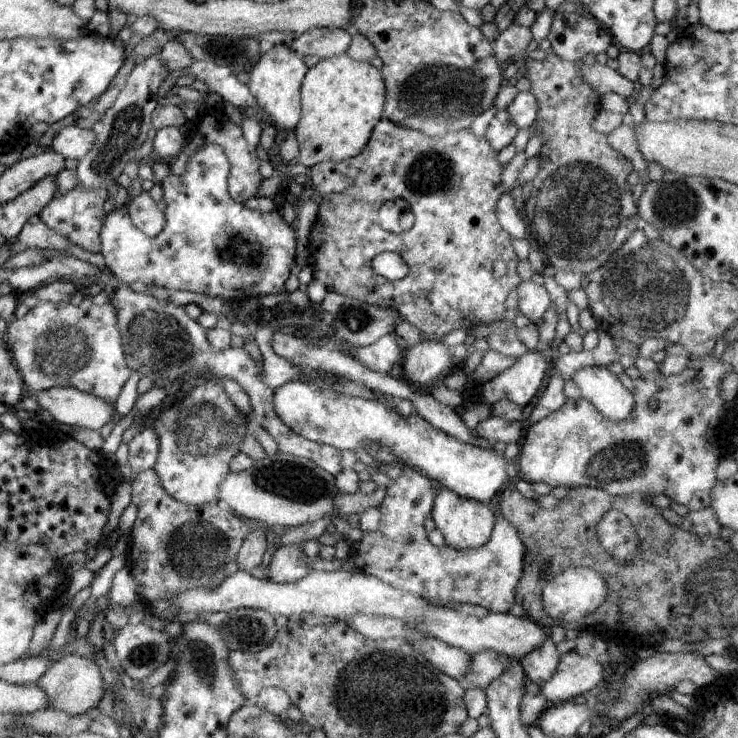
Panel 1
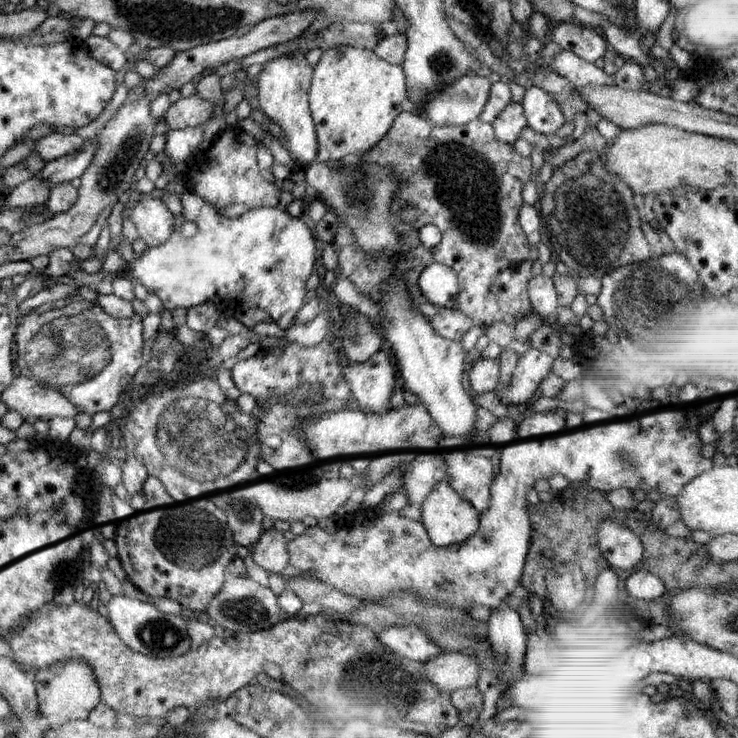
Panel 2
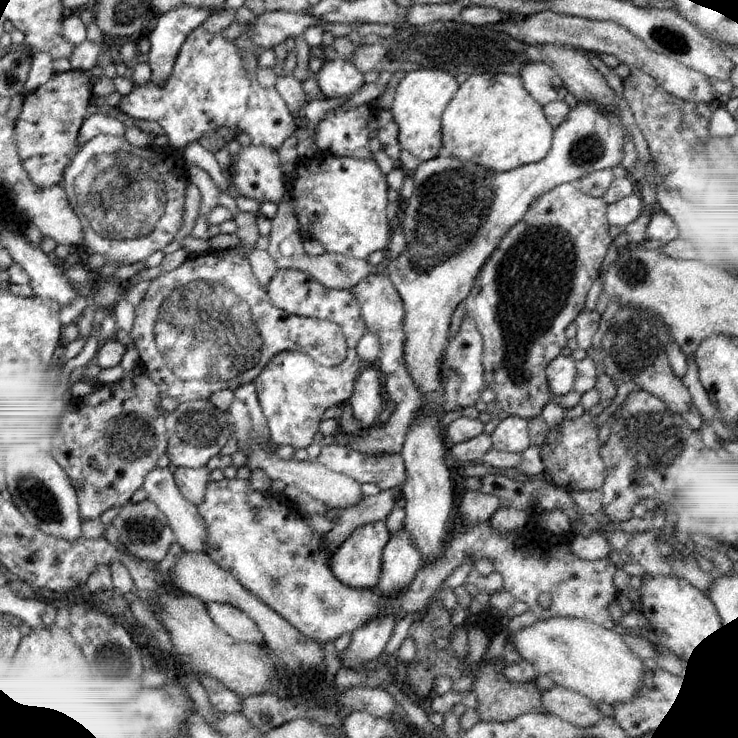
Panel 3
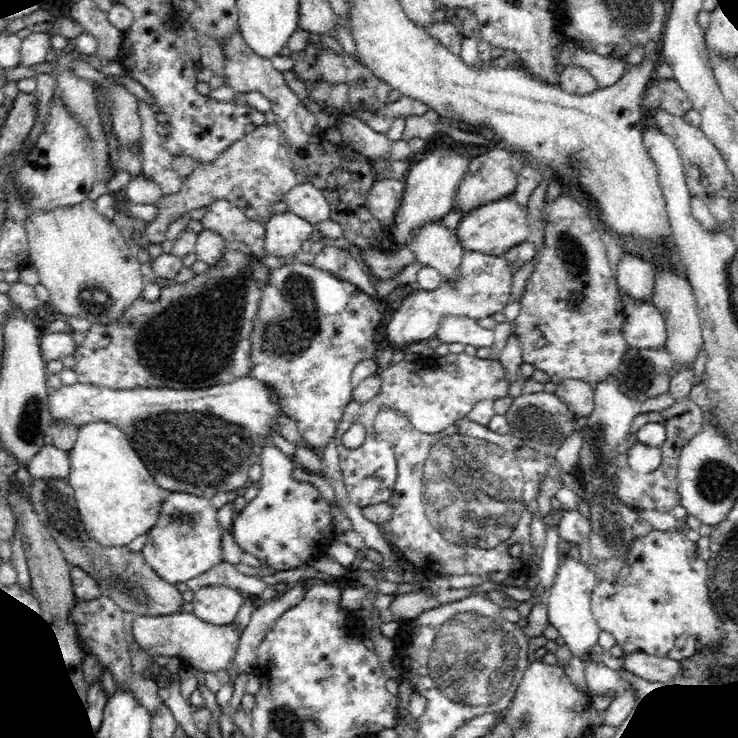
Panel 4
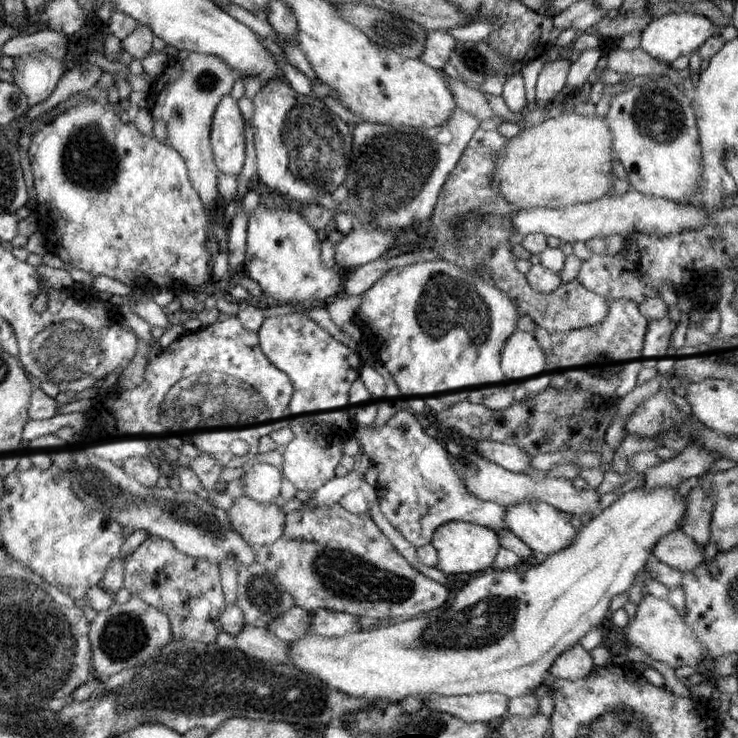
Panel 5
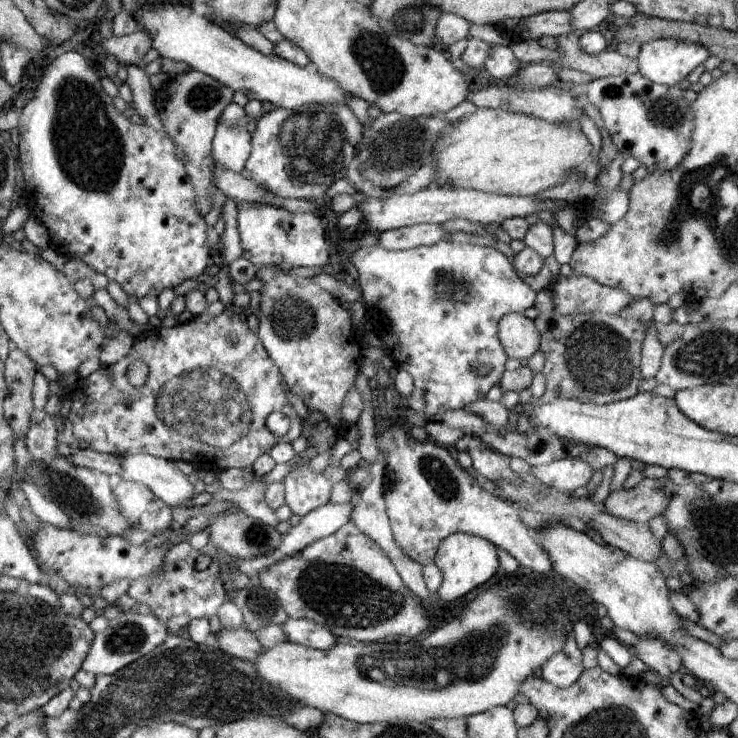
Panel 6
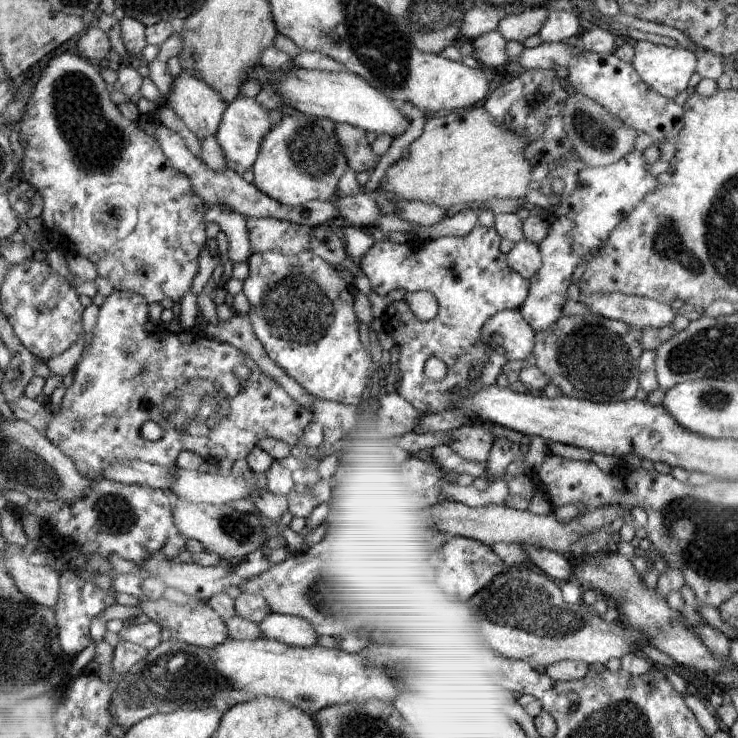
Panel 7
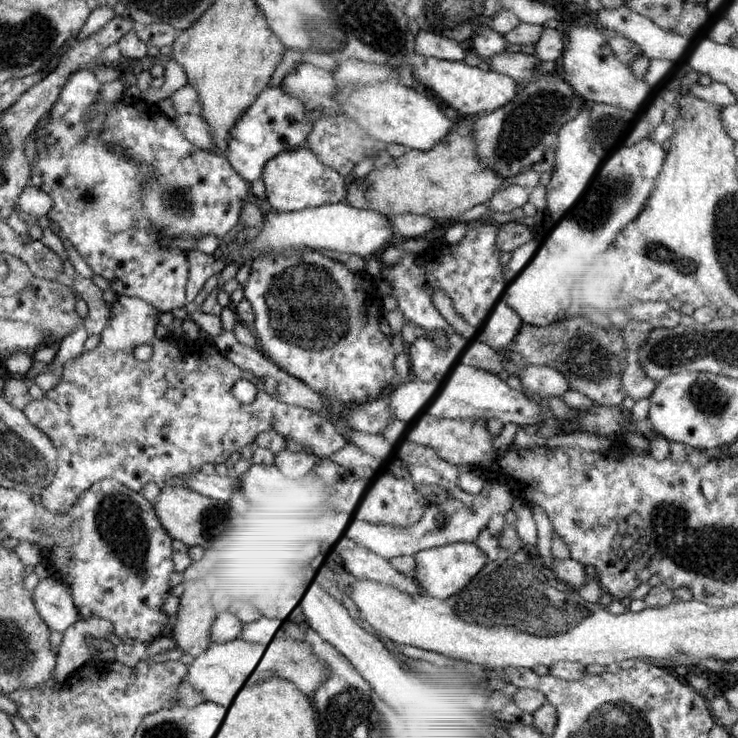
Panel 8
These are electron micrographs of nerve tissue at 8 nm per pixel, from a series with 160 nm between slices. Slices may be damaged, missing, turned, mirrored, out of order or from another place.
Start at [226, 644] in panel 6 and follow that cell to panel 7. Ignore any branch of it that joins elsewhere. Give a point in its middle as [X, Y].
[199, 625]

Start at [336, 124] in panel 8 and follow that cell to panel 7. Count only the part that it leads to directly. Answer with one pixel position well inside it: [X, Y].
[354, 141]

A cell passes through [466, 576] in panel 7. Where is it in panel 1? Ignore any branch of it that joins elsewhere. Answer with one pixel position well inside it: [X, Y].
[466, 525]

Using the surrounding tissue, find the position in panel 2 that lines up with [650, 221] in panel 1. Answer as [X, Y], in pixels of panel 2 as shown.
[658, 239]

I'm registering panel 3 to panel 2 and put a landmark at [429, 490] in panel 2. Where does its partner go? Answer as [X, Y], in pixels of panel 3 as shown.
[362, 523]

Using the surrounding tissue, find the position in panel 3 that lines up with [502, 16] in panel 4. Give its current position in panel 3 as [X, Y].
[471, 734]

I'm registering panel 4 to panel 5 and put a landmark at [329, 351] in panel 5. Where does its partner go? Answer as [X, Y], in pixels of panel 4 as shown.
[356, 428]

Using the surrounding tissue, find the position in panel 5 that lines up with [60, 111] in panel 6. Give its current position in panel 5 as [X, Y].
[70, 111]

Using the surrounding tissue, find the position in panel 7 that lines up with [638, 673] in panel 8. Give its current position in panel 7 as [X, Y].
[642, 676]

